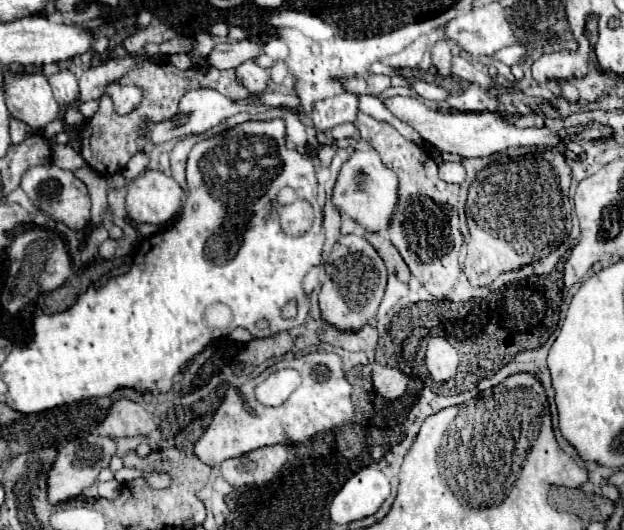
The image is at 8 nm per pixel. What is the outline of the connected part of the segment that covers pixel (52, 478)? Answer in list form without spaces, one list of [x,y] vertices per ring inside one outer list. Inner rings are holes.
[[[86,435],[82,439],[74,439],[66,443],[64,447],[58,447],[58,455],[48,471],[48,501],[56,505],[78,497],[84,489],[96,483],[100,469],[108,467],[114,453],[116,453],[116,441],[100,435]]]

